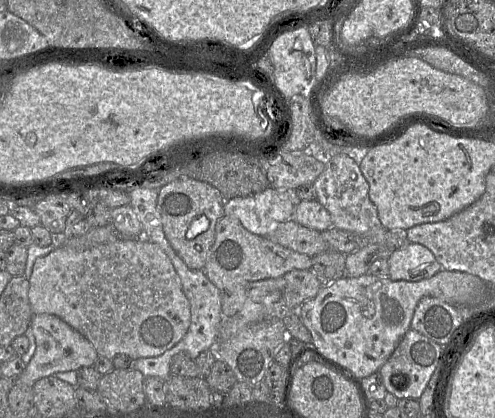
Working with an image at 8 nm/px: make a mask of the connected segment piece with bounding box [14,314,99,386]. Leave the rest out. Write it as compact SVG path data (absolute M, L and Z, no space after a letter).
M36 314L32 317L31 327L36 340L36 351L23 372L14 380L33 386L39 379L54 376L59 372L77 371L82 367L95 364L98 353L82 334L55 315Z

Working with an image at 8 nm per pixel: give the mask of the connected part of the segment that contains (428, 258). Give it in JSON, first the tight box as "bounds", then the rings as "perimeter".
{"bounds":[387,243,442,281],"perimeter":[[[408,243],[393,251],[387,260],[388,277],[393,281],[420,281],[442,270],[434,254],[419,243]]]}

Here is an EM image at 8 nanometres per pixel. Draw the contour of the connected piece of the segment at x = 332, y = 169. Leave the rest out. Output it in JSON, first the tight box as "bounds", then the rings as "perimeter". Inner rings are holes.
{"bounds":[313,154,383,233],"perimeter":[[[347,154],[334,156],[325,165],[325,169],[313,184],[317,200],[331,215],[333,227],[355,233],[365,233],[383,228],[377,209],[369,198],[369,184],[359,165]]]}

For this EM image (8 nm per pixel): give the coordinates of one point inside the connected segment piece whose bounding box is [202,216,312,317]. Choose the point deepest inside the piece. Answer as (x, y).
(237, 257)

